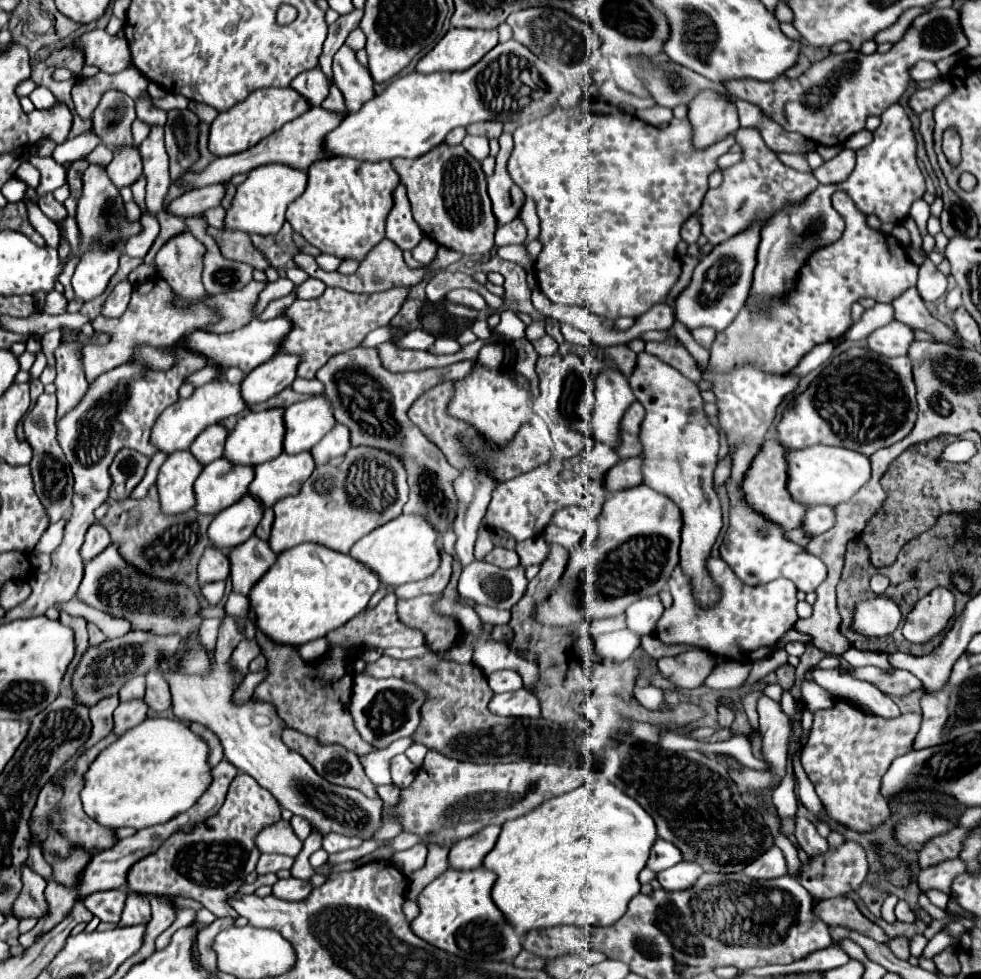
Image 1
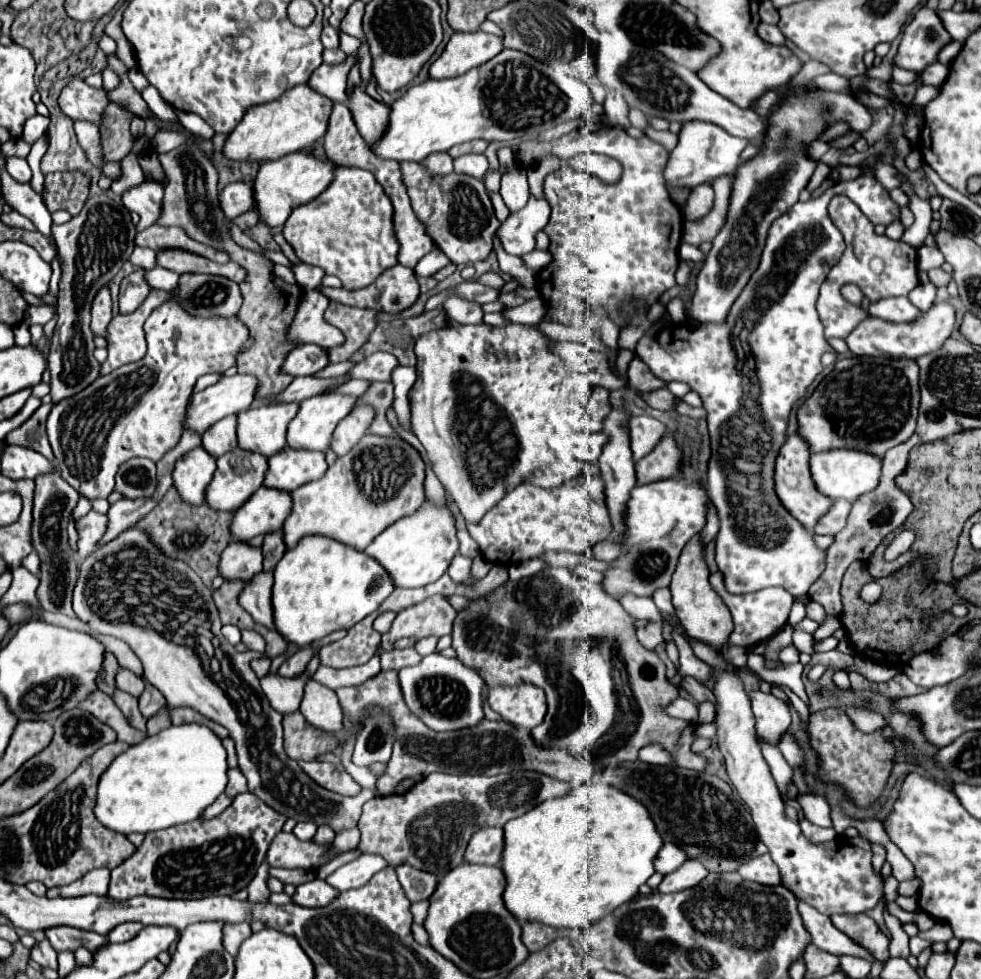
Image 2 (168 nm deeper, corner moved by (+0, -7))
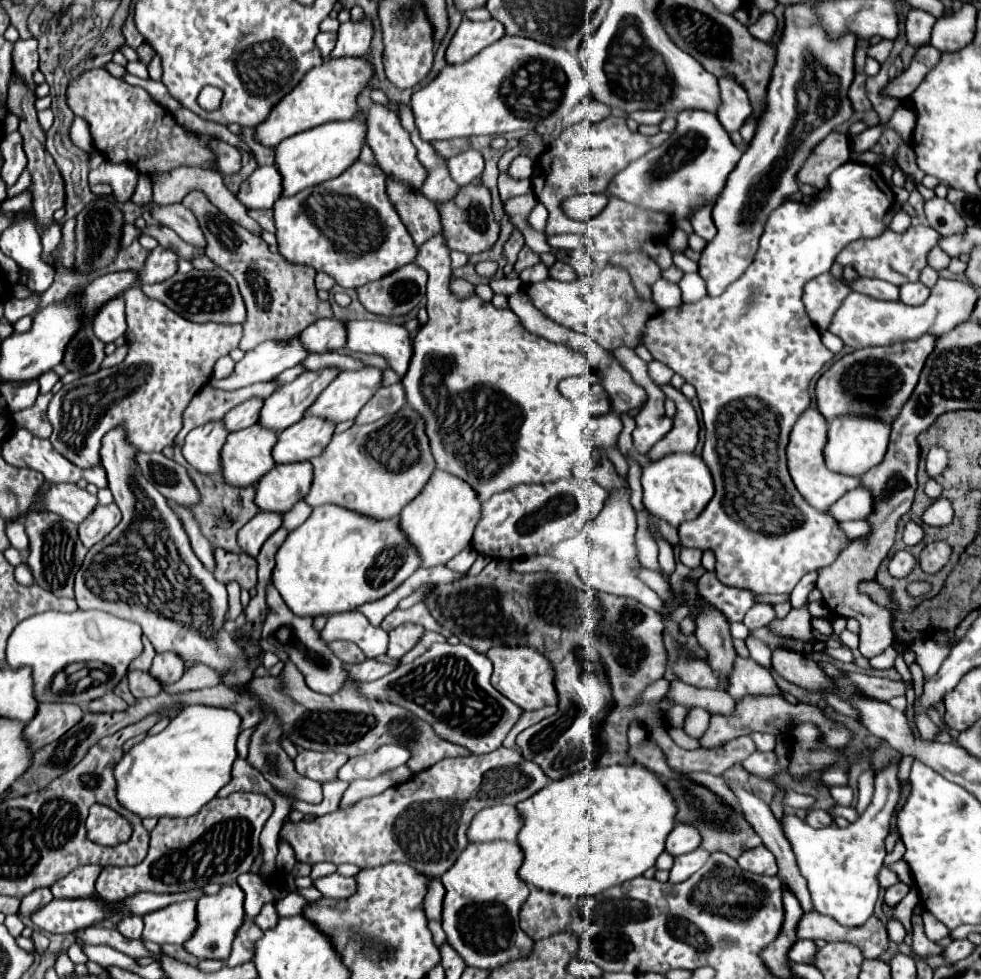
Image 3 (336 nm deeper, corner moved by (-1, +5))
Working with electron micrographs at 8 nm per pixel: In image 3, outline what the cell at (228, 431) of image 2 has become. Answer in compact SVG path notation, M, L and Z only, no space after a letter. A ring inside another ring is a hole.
M249 399L239 407L233 407L231 411L227 411L227 417L223 417L221 421L227 427L227 431L239 431L239 429L251 427L259 417L261 405L263 405L261 399Z

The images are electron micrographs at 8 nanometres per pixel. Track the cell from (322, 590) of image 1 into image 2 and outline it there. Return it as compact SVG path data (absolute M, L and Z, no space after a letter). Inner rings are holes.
M306 535L298 543L298 547L288 549L280 563L274 567L274 589L272 589L272 603L274 603L274 623L278 633L286 641L294 641L296 645L304 647L316 639L322 639L338 629L350 629L366 615L374 613L382 601L394 591L394 581L390 573L370 555L358 551L354 547L346 547L336 539L324 539L324 535Z

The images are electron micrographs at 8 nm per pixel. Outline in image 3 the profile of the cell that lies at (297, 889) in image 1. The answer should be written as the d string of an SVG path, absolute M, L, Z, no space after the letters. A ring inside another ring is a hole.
M331 873L325 877L319 877L313 881L313 887L323 895L331 899L347 899L355 893L355 879L353 877L341 877L339 873Z

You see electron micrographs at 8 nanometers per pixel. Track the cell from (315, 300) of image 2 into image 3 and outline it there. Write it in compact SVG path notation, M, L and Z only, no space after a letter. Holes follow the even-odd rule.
M343 321L347 327L347 347L359 353L383 355L389 367L403 377L409 367L411 343L401 325L387 321Z

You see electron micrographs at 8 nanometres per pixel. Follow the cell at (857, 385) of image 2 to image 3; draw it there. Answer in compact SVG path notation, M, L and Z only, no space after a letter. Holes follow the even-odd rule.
M923 335L917 341L895 343L889 347L867 347L857 349L853 353L837 359L817 381L815 397L817 411L827 419L835 419L839 415L863 415L873 417L883 423L893 423L899 417L903 403L911 397L919 373L925 365L925 359L935 347L933 335Z

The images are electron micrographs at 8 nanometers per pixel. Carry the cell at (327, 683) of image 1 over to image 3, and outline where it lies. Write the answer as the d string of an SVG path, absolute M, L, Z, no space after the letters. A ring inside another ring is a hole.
M215 549L215 561L217 567L213 571L215 579L219 583L227 585L231 581L237 581L241 589L253 589L257 583L257 561L245 553L227 553L223 549Z

